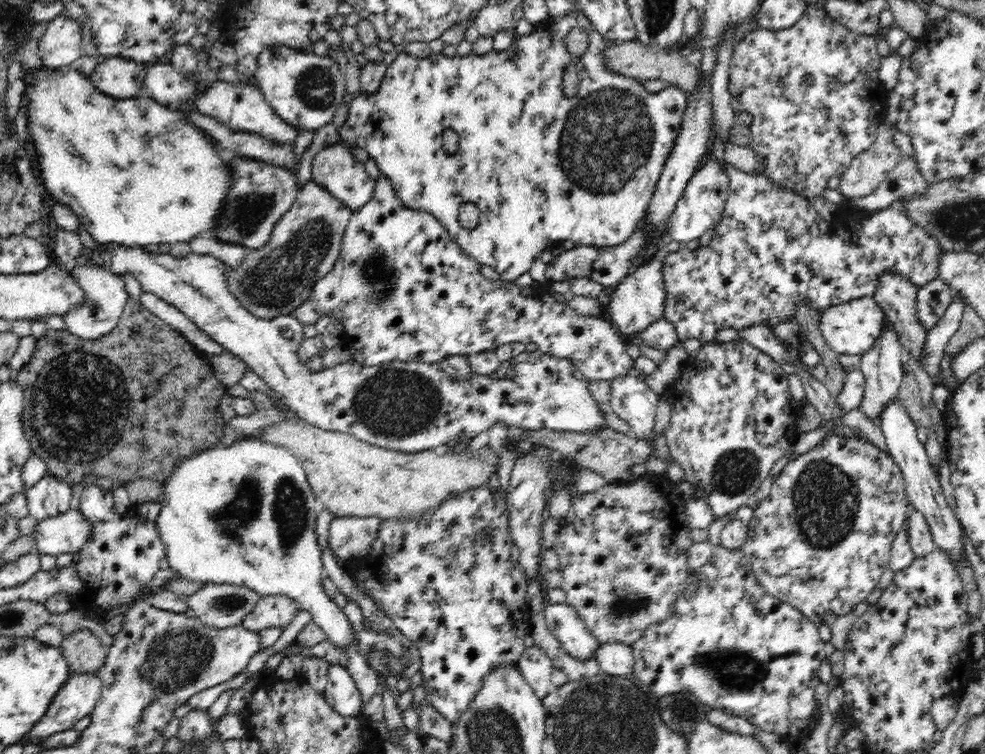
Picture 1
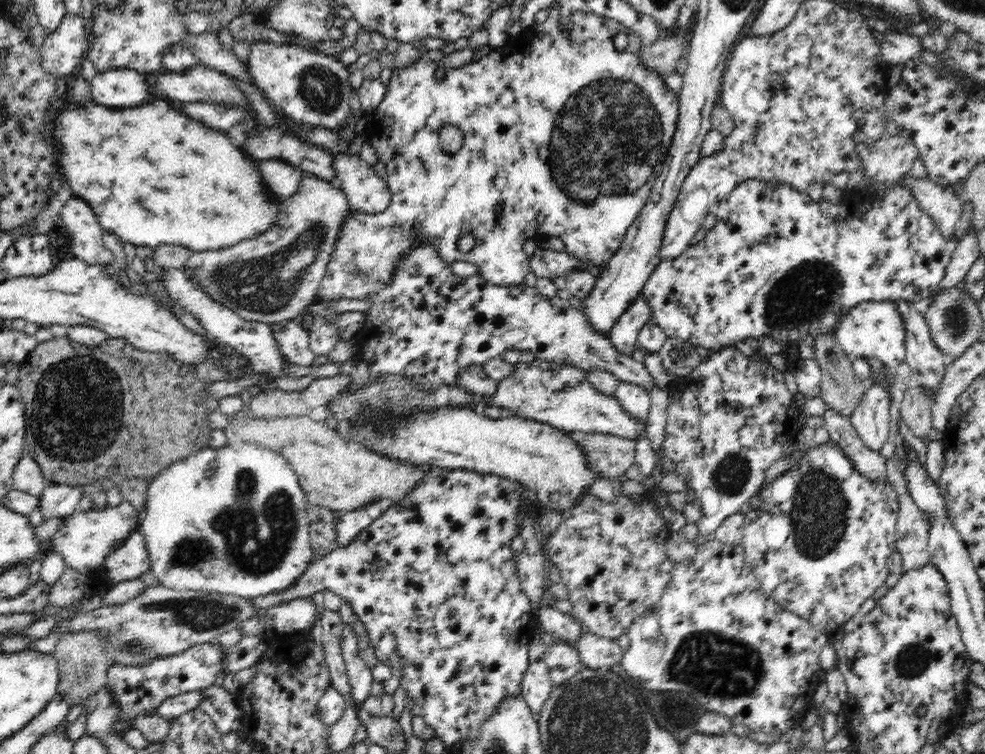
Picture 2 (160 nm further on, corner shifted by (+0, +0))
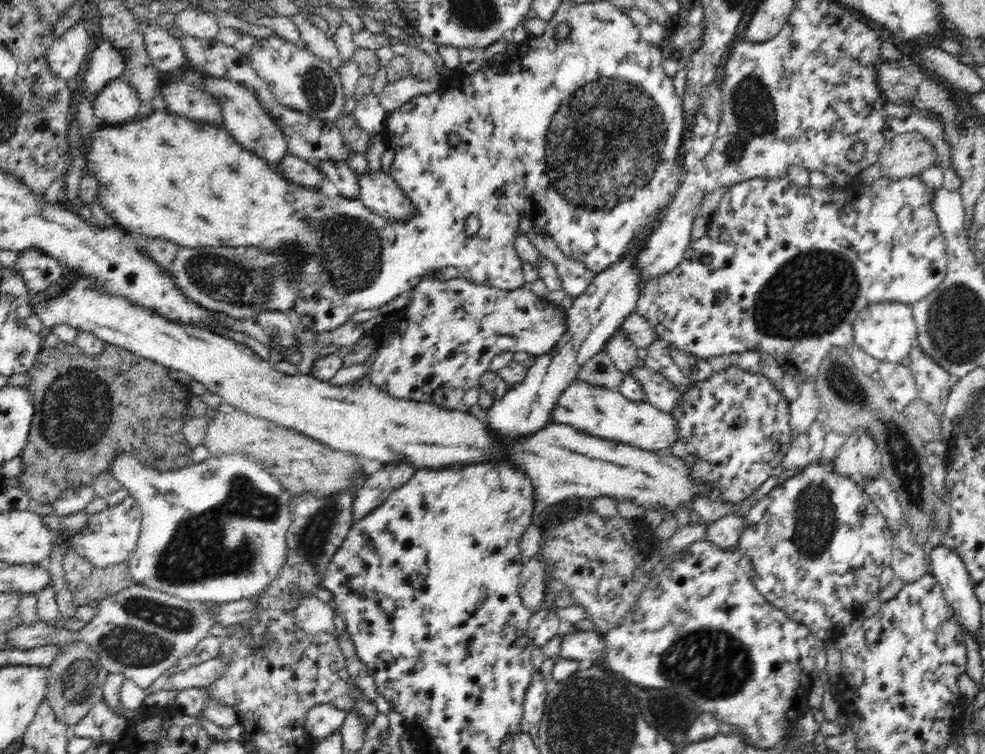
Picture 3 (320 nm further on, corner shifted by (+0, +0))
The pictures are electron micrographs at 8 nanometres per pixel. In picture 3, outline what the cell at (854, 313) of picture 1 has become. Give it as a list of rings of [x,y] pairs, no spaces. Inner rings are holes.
[[[870,303],[859,312],[853,324],[853,342],[879,361],[900,363],[917,342],[917,324],[911,305],[904,303]]]

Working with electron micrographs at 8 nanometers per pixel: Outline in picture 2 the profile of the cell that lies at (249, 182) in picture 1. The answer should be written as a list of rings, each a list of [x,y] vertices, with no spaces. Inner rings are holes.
[[[278,159],[259,160],[257,168],[259,168],[263,181],[267,184],[267,189],[279,202],[285,202],[296,194],[306,175],[296,165]]]

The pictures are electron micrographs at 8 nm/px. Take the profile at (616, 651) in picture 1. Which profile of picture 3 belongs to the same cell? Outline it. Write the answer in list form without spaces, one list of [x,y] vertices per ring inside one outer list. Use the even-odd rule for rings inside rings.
[[[572,625],[563,626],[559,656],[578,663],[590,661],[601,664],[604,656],[603,636],[596,631],[576,630]]]

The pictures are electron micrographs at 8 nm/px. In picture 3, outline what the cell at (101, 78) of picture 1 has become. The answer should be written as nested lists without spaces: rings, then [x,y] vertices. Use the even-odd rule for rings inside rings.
[[[124,78],[110,82],[93,100],[98,127],[113,127],[134,121],[140,103],[140,97]]]

